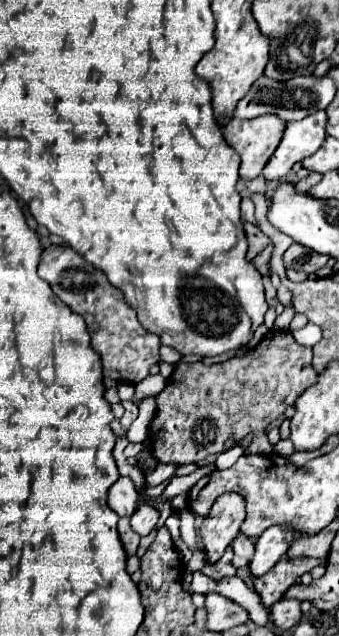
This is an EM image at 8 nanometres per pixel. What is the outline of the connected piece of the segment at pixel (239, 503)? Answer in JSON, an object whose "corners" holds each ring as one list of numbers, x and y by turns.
{"corners":[[237,492,221,494,199,528,201,544,211,564,223,556,227,544,233,542,233,536,239,534,243,522,245,522,245,498]]}

